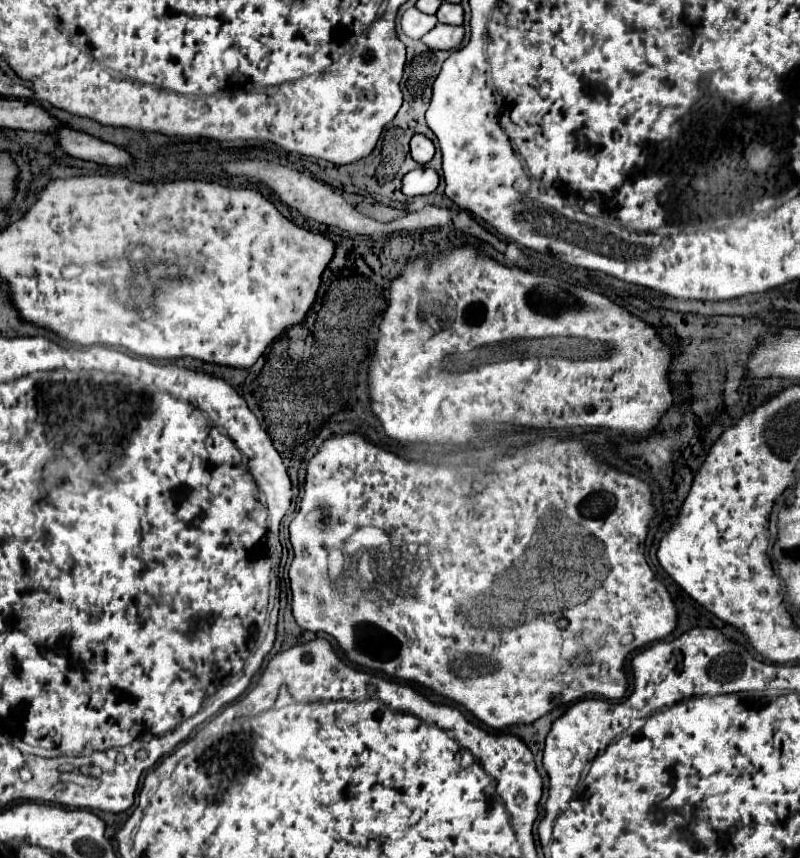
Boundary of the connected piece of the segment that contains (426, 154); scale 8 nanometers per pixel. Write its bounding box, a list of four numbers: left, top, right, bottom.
[410,135,434,165]

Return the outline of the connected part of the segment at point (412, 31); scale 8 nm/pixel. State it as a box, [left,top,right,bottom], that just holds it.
[400,7,438,39]

